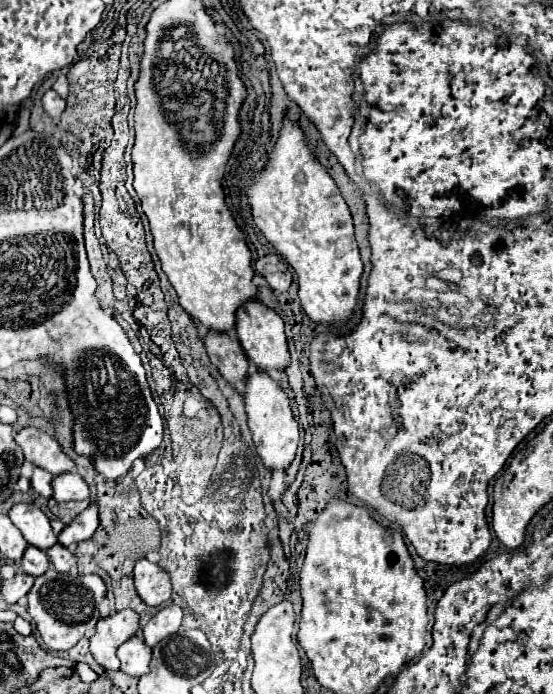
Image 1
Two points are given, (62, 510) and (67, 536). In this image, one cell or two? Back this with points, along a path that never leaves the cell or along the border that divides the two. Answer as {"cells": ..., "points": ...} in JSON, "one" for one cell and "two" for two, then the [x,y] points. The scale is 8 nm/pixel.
{"cells":"two","points":[[66,525],[69,525],[73,520],[75,520],[91,504],[91,500]]}

